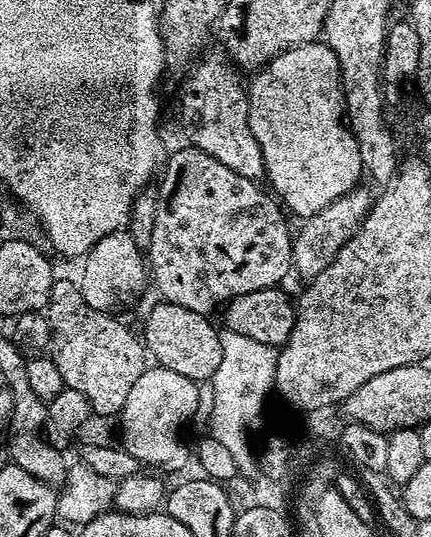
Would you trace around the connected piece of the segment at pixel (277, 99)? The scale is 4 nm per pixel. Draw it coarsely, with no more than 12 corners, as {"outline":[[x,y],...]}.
{"outline":[[280,52],[248,83],[250,131],[287,212],[363,178],[336,53]]}

